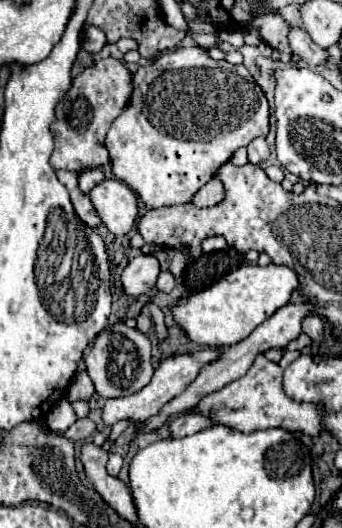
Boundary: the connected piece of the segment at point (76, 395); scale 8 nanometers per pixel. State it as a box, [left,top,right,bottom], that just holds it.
[67,371,95,401]

